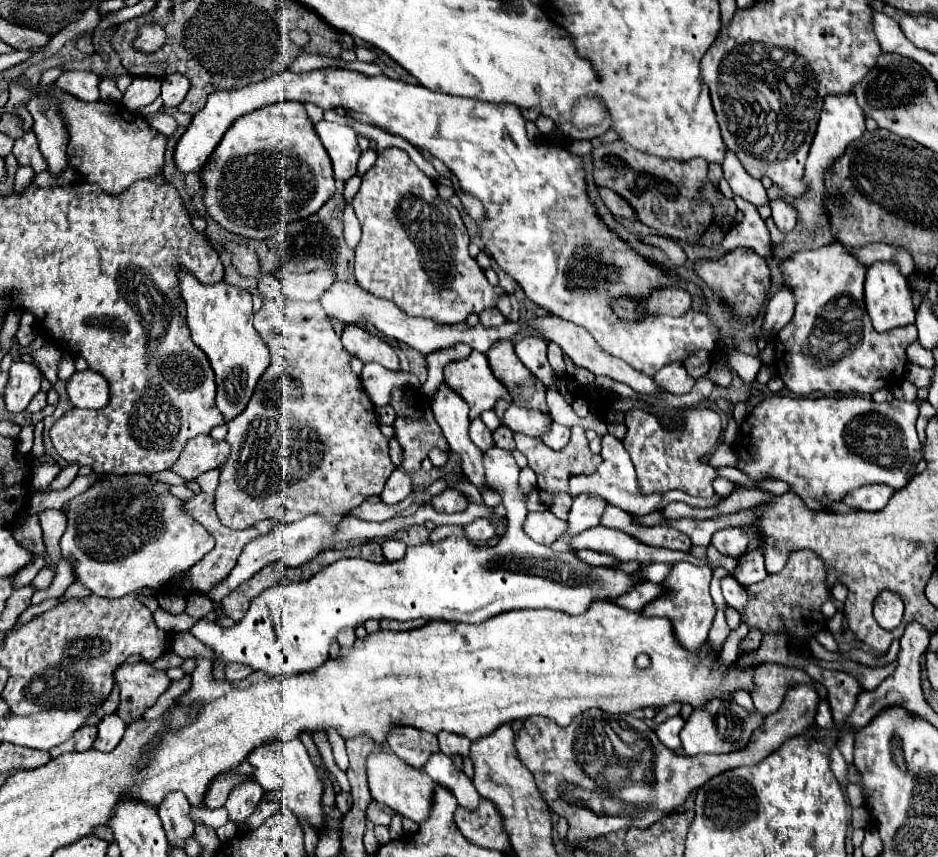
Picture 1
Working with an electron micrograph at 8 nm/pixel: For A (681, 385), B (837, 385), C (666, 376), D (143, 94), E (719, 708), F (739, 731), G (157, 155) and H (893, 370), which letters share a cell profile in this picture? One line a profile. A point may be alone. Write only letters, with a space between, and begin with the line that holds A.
A C
B H
D
E F
G

